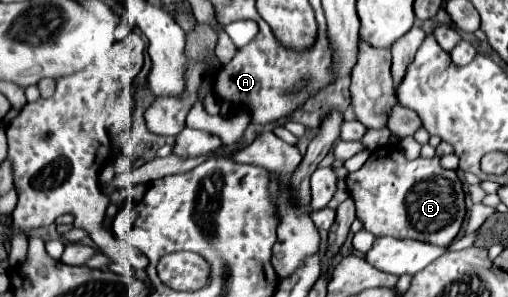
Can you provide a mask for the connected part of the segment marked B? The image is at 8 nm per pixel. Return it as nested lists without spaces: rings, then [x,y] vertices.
[[[385,145],[377,151],[373,151],[371,157],[367,159],[367,163],[359,171],[349,173],[347,189],[357,205],[357,219],[361,219],[365,229],[371,231],[375,237],[389,235],[389,237],[397,237],[397,239],[417,239],[417,241],[447,247],[459,235],[461,225],[467,215],[465,189],[463,189],[463,181],[459,179],[457,171],[443,169],[437,155],[431,159],[417,157],[417,159],[409,161],[403,155],[403,151],[395,145]]]

